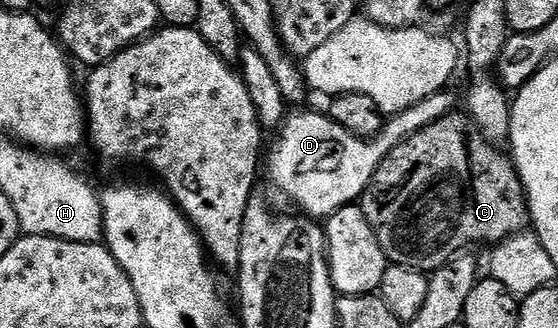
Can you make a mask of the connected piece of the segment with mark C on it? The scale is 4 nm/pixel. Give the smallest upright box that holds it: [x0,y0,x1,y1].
[361,113,531,273]

